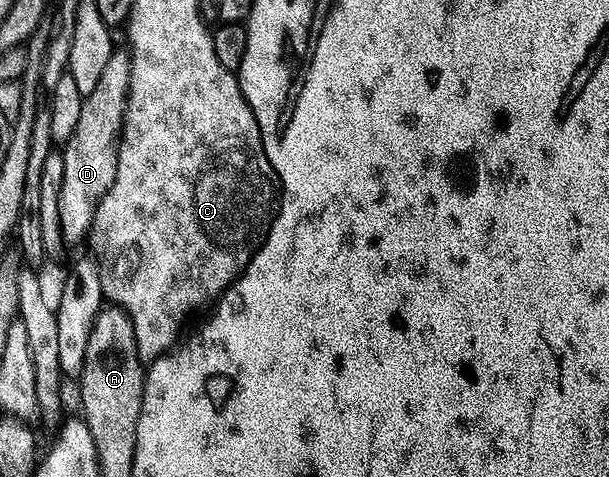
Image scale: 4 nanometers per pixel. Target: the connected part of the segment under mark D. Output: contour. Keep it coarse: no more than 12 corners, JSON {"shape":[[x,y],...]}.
{"shape":[[113,51],[63,145],[58,218],[87,237],[118,170],[132,57]]}

